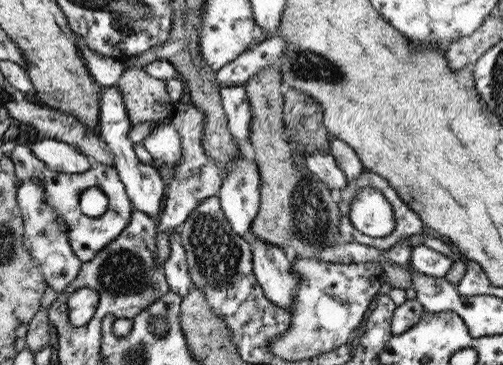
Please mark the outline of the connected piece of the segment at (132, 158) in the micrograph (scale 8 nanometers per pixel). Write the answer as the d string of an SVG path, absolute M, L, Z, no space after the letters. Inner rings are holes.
M117 85L105 88L100 98L100 123L98 135L106 143L106 150L114 159L114 168L118 171L127 196L134 210L158 218L162 212L161 205L165 198L165 183L159 172L151 165L145 165L135 156L134 143L127 137L132 123L127 115L122 94Z

